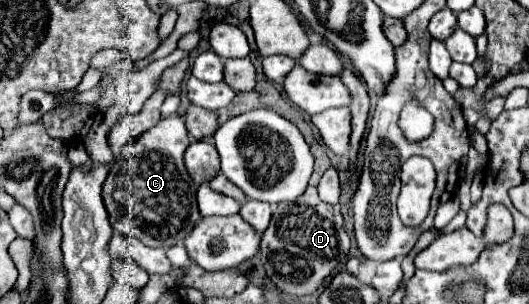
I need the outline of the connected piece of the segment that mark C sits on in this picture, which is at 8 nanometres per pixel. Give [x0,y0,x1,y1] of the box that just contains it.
[102,116,200,248]

